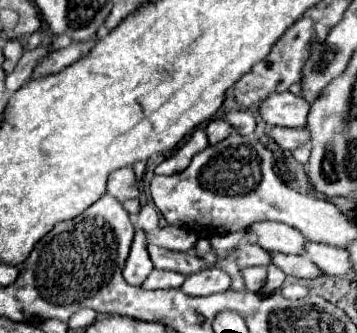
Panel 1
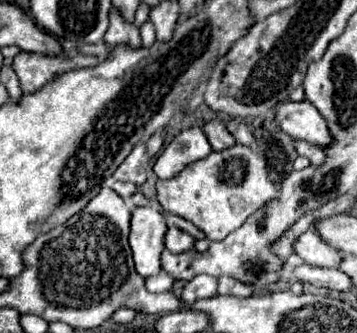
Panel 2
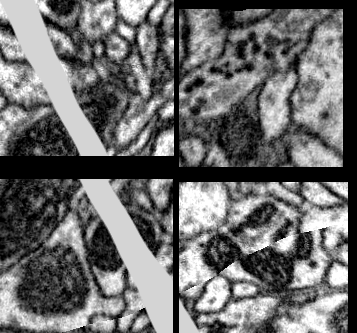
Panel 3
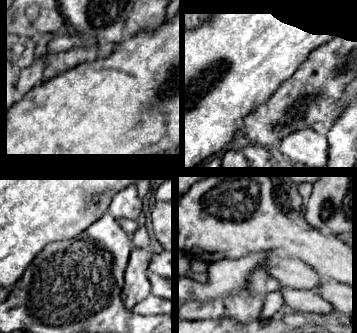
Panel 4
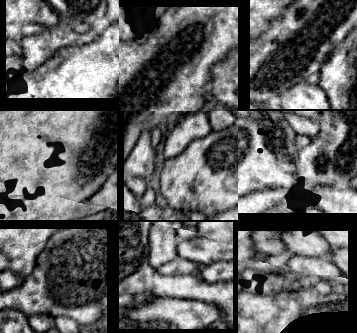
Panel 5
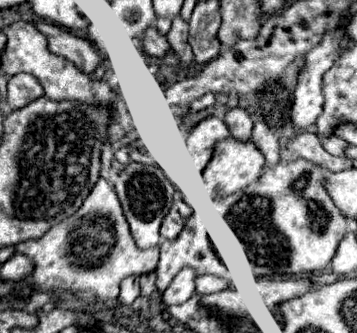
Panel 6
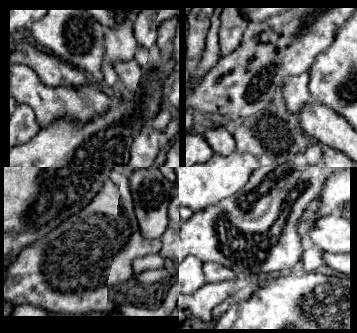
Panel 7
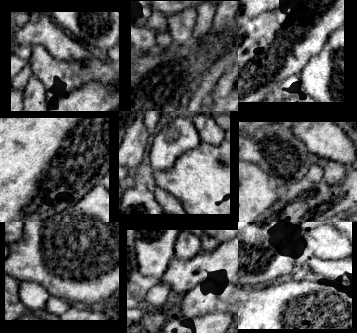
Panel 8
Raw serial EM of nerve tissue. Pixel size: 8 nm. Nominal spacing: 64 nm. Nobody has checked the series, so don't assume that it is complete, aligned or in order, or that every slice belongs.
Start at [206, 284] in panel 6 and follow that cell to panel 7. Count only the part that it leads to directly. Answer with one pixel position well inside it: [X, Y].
[212, 271]

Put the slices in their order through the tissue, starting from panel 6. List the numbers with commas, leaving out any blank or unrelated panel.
6, 3, 7, 8, 2, 5, 4, 1

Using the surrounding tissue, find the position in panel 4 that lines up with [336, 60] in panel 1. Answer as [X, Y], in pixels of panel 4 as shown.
[356, 97]

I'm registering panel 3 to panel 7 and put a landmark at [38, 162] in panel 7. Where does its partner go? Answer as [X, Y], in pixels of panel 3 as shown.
[5, 138]

